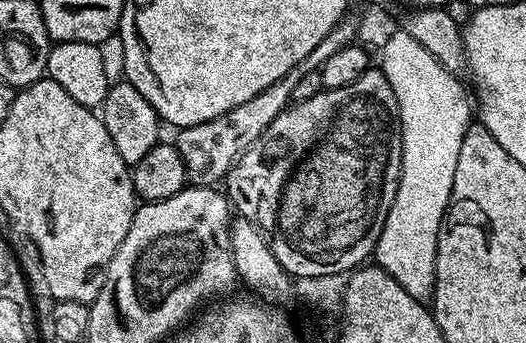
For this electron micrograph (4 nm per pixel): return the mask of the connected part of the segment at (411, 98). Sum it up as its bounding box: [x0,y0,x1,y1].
[373,28,471,301]

